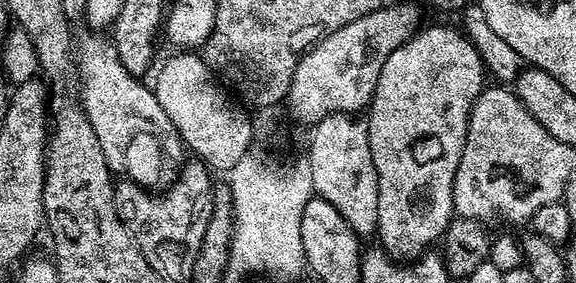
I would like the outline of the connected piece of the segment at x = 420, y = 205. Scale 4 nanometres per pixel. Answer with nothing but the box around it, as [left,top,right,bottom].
[366,26,486,264]

